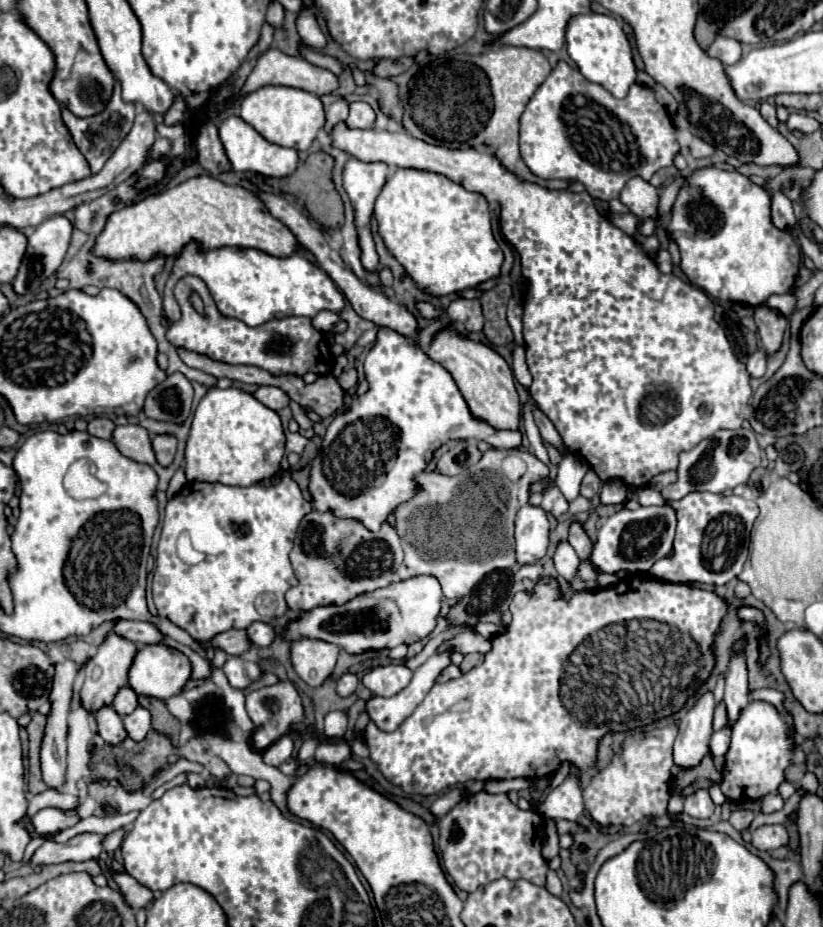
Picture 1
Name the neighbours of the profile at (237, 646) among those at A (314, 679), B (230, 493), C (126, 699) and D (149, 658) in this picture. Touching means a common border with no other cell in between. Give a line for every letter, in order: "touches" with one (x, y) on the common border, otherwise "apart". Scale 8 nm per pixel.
A: apart
B: touches (222, 632)
C: apart
D: apart

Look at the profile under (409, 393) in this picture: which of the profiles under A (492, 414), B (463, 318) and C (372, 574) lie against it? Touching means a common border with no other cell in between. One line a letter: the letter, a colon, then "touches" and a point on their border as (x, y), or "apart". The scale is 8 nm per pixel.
A: touches (464, 398)
B: apart
C: touches (351, 517)

